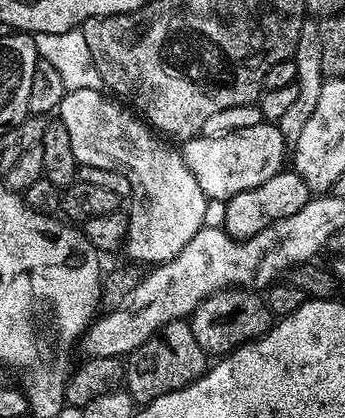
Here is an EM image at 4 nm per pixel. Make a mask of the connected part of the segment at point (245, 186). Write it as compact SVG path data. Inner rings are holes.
M263 123L256 127L244 127L244 131L232 135L220 135L220 139L208 139L201 135L190 138L180 152L188 171L200 183L200 191L211 202L225 203L252 187L260 187L283 168L282 156L288 142L278 130L277 124Z

